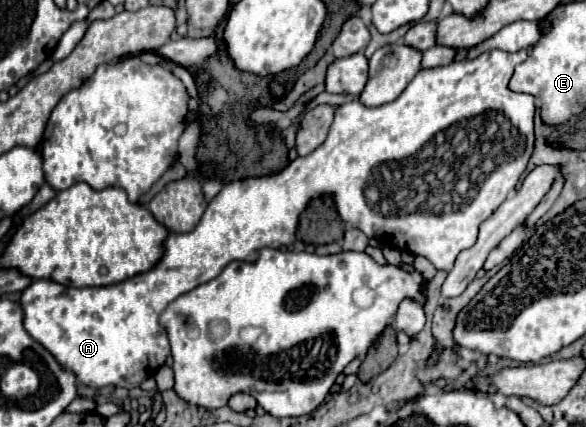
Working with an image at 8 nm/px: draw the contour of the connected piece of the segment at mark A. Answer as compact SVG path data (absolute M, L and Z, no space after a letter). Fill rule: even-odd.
M494 49L472 61L462 59L446 67L422 69L396 101L382 107L370 109L356 99L340 105L326 141L316 151L308 157L296 157L276 175L258 179L248 177L224 185L224 189L208 203L194 231L170 233L166 237L162 243L164 253L150 271L138 273L124 283L84 289L44 279L32 281L20 295L26 331L46 347L60 365L70 369L78 383L88 387L140 387L140 383L148 379L148 371L152 377L170 355L166 331L158 323L166 305L214 279L234 259L254 261L262 247L278 249L294 243L298 215L310 199L326 193L334 195L340 217L352 227L384 245L424 255L436 269L448 273L454 267L458 253L476 243L480 223L486 221L518 185L520 175L526 171L534 153L536 97L516 93L508 87L514 67L528 57L528 51L530 49L508 53Z

